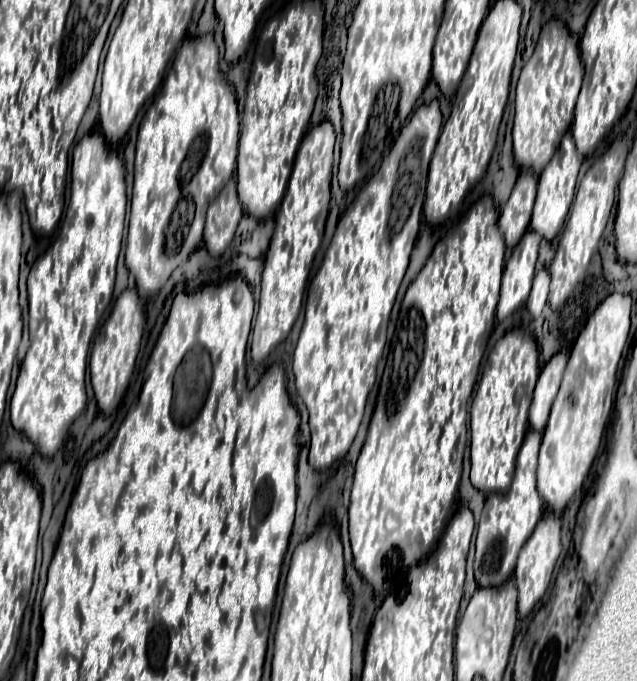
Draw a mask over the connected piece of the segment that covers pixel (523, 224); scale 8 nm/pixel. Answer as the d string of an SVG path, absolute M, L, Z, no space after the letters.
M522 170L512 196L508 198L506 206L502 208L498 224L504 234L508 250L512 250L528 230L532 206L534 206L534 198L536 198L536 184L538 184L538 178L532 172Z

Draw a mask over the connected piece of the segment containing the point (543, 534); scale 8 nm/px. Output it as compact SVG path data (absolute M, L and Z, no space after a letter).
M554 512L544 514L544 518L538 522L538 526L534 528L532 536L528 538L528 542L524 544L520 556L518 556L518 564L516 564L516 586L518 586L518 616L524 620L534 608L536 604L542 600L542 596L548 590L548 584L552 580L552 572L556 566L556 560L560 556L560 516Z

